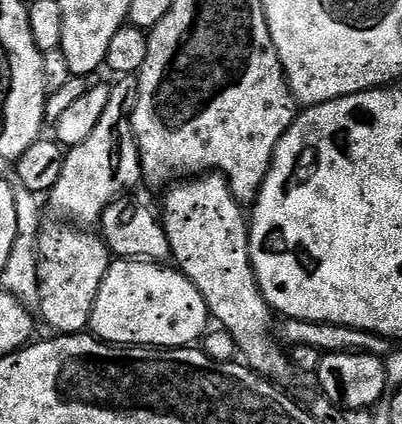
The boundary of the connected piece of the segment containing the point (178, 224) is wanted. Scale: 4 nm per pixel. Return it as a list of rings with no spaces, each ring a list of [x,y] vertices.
[[[207,172],[171,185],[165,194],[166,203],[162,206],[162,212],[160,210],[160,221],[167,234],[173,265],[181,270],[184,276],[188,276],[192,284],[196,284],[200,296],[204,296],[204,304],[210,309],[211,319],[216,320],[217,325],[228,331],[236,340],[238,353],[244,359],[245,365],[267,380],[288,377],[292,374],[290,359],[287,351],[279,345],[272,333],[272,311],[260,292],[250,263],[248,218],[245,213],[242,215],[243,203],[234,198],[226,177],[217,172]]]

